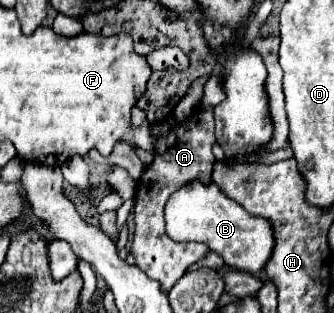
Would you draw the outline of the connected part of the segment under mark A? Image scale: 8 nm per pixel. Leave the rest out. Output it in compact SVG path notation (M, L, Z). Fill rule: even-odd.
M196 106L194 114L180 126L172 128L166 138L158 138L156 150L154 150L154 162L144 170L138 192L136 192L136 208L134 208L134 222L136 232L132 240L130 254L136 260L136 266L150 276L152 280L160 282L162 292L168 292L186 272L190 264L194 264L198 258L206 256L208 247L198 242L174 242L172 238L166 238L164 228L164 206L172 192L182 188L182 184L200 180L200 182L212 182L210 172L214 164L212 144L214 138L214 116L212 108Z

